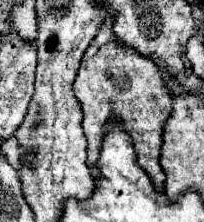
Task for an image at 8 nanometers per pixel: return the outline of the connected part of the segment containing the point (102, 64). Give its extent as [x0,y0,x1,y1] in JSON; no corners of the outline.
[74,17,172,187]

